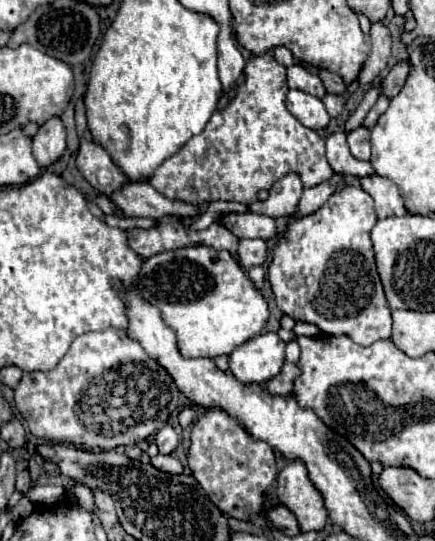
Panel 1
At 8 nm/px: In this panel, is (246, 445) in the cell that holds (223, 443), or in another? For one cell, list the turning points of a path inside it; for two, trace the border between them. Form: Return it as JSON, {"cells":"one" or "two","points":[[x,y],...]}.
{"cells":"one","points":[[234,453]]}

